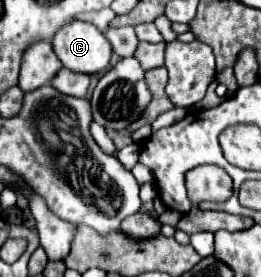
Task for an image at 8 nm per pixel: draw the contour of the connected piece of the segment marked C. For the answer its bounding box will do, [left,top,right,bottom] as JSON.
[51,21,113,75]

